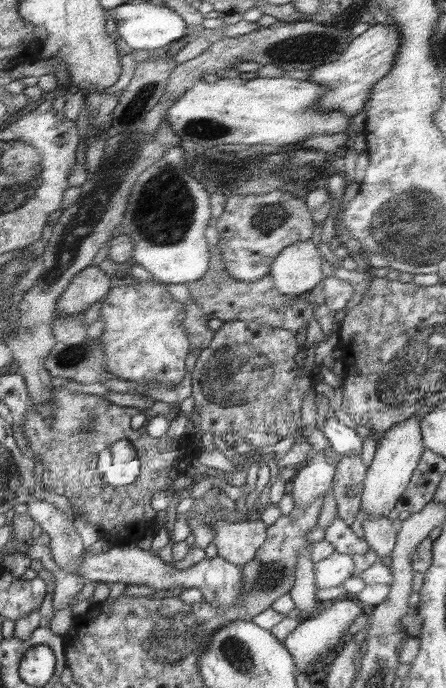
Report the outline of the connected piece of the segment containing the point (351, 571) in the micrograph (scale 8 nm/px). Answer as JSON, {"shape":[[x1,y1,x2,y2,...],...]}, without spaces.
{"shape":[[334,552,326,560,320,560,314,564,316,588,318,589,338,587,344,581,352,579,356,573,352,557,338,554,338,552]]}

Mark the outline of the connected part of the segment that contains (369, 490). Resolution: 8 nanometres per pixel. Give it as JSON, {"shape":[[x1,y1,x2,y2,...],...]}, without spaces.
{"shape":[[411,416,411,418,409,418,408,420,395,424,395,426,391,428,391,430,388,430,384,433,380,433,380,435,382,435,382,439,380,439,380,441,378,442,377,449,375,452,375,459,374,461,372,461,372,464,368,467,368,470,366,471,365,479,363,480,363,491,361,494,362,510,361,510,360,516,358,517,360,521,361,521,361,515,372,515,372,517,388,517,390,511,392,511,396,507,396,503,398,503,399,500,402,498,403,492,407,490,408,483,411,482,411,476,414,474,415,468,417,467,417,464,419,463,420,455,422,455,423,450,426,449,424,448,422,433,420,432,421,428,420,428,419,420,421,418,422,417,418,419,414,419,414,417]]}

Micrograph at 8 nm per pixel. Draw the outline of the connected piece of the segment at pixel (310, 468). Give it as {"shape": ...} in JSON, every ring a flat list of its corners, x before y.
{"shape":[[320,451,306,463,298,467,296,475,288,483,288,492,294,497,295,504,307,505,326,493,334,486,335,466,329,456]]}

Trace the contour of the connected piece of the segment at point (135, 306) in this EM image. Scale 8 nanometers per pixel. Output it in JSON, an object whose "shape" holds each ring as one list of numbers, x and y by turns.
{"shape":[[150,279,128,286,112,287,101,303,99,312,104,319,104,326,102,326,99,341,103,349,105,368,110,374,132,386,151,380,167,386,167,384,180,384,184,380,184,364,186,364,191,343,182,326,182,321,187,315,184,312,184,304,176,302,174,297,166,291,164,283]]}

